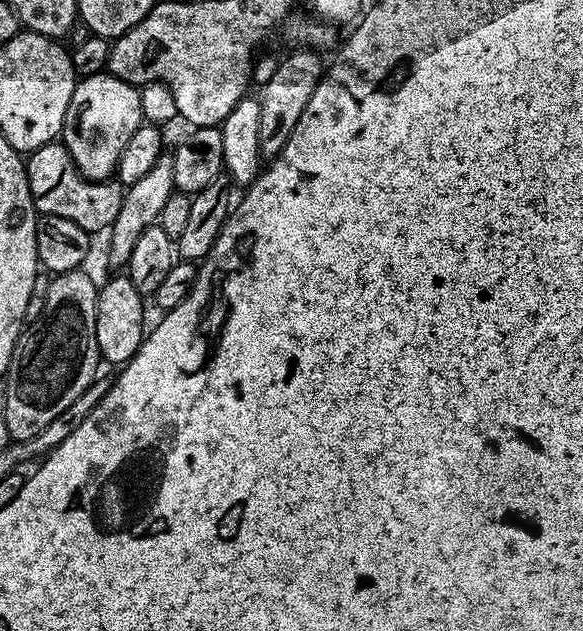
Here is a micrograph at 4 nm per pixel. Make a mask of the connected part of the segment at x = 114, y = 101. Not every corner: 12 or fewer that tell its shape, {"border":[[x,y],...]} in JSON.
{"border":[[77,83],[62,143],[88,180],[107,180],[144,115],[137,85]]}

